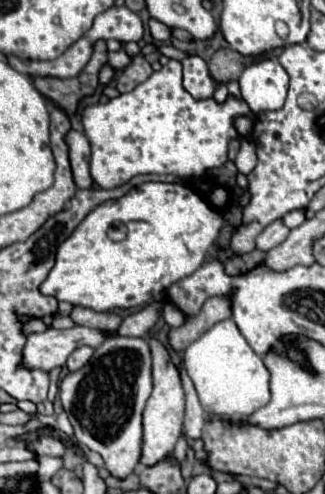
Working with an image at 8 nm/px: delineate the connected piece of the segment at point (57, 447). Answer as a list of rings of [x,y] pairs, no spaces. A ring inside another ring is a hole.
[[[44,437],[44,441],[34,439],[32,449],[36,451],[36,455],[54,455],[54,457],[64,455],[64,451],[66,451],[64,443],[58,437]]]

